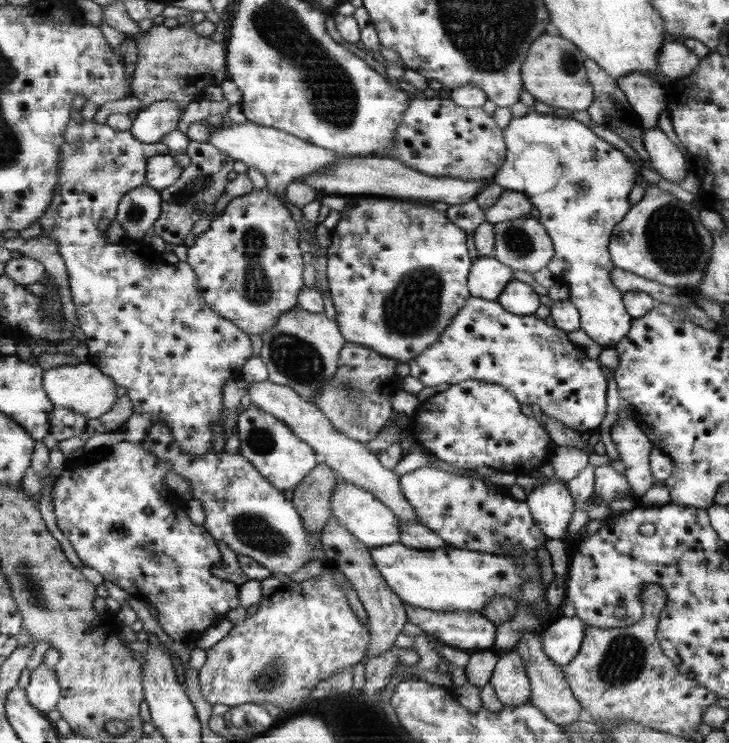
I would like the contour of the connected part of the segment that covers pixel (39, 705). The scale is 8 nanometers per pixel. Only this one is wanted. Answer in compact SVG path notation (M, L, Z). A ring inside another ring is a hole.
M42 662L31 671L31 679L25 691L29 703L45 715L56 714L57 702L60 700L61 686L58 684L54 668L46 667Z

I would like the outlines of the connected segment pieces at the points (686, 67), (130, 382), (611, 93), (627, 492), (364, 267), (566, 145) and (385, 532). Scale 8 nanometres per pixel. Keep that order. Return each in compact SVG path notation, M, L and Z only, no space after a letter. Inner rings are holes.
M664 41L657 52L660 72L672 81L690 76L696 70L700 59L684 43L677 41Z
M71 119L67 132L65 132L65 143L61 148L61 164L59 164L59 186L55 188L54 199L49 207L38 220L42 226L42 236L50 236L58 242L60 254L65 261L66 270L69 278L70 292L76 307L77 318L86 338L85 346L88 349L90 361L98 366L106 376L110 377L116 385L126 389L126 396L132 399L132 410L134 413L141 413L154 416L154 420L166 425L172 433L174 442L178 443L182 452L189 452L192 456L202 456L213 450L214 422L220 418L222 412L222 388L230 378L241 377L241 369L252 356L252 346L246 331L240 330L234 321L223 317L216 309L212 308L203 297L203 292L199 287L199 276L197 272L186 261L178 261L175 264L165 263L160 253L155 253L148 243L126 242L110 244L105 238L104 231L107 226L117 218L117 210L121 200L130 191L147 184L147 167L149 160L154 156L168 155L170 149L161 142L146 144L138 140L130 131L118 131L110 128L108 124L96 123L93 119L78 123Z
M588 56L585 58L585 67L595 94L593 104L588 110L591 119L613 132L612 126L616 124L643 127L640 117L633 111L627 96L617 85L616 80Z
M612 465L595 467L594 476L594 495L604 500L606 503L604 508L608 509L609 504L617 498L634 497L630 482L626 481L626 477L620 475ZM614 496L616 496L616 499L614 499Z
M351 196L348 197L345 207L339 214L340 219L337 225L330 231L331 244L325 248L329 294L331 294L335 306L336 322L339 326L339 331L345 342L373 349L376 353L381 353L381 356L395 359L400 363L410 363L416 356L424 353L441 339L441 335L453 322L457 312L465 306L465 303L471 297L471 294L468 294L468 272L471 271L470 268L473 268L473 264L472 260L470 260L470 254L468 254L468 246L466 246L465 230L455 225L444 211L436 212L431 207L418 206L412 200L403 202L391 198L375 198L374 196L369 196L367 199L361 196L361 199L357 199L357 196Z
M530 111L522 117L512 117L503 133L506 159L492 178L493 182L505 190L525 193L532 201L534 214L544 225L555 248L555 255L547 269L559 282L568 286L569 299L578 309L582 330L601 347L616 348L628 334L633 318L625 307L624 293L611 279L615 264L609 253L609 242L613 238L614 227L625 219L630 210L629 192L636 184L636 174L641 175L638 167L630 164L620 150L598 138L584 123L571 117L562 118Z
M344 482L338 489L334 490L330 504L331 510L340 524L370 549L401 542L399 518L388 506L382 504L382 501L377 500L369 490Z

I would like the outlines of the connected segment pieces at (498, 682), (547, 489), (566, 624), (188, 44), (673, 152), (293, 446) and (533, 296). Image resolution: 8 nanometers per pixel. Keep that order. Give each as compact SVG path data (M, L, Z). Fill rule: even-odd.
M513 650L498 655L490 683L504 706L520 706L531 702L532 685L528 670L524 660Z
M551 478L551 482L532 488L525 501L548 539L564 538L566 527L575 511L574 499L564 481Z
M558 615L550 628L539 632L546 656L554 664L566 666L578 654L586 628L585 622L576 615Z
M193 23L179 24L169 28L165 25L153 27L135 39L139 50L136 68L131 80L133 96L140 99L145 109L149 104L161 100L174 101L181 108L192 101L204 99L200 94L205 86L219 84L228 78L226 41L218 44L209 37L194 31Z
M658 125L644 128L642 136L653 170L666 180L680 185L686 174L686 160L678 150L678 146L660 130Z
M250 403L237 418L239 453L257 468L262 476L280 492L294 490L319 461L318 454L306 441L298 437L288 425L272 414L264 412L257 404Z
M512 279L498 300L507 310L518 316L535 314L541 306L540 297L527 283Z

